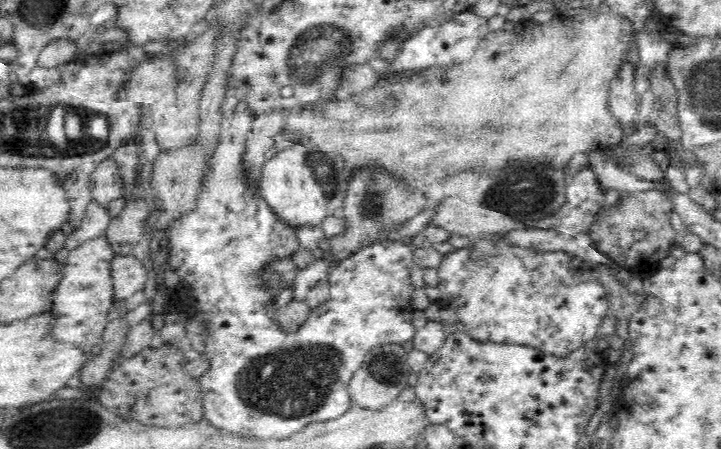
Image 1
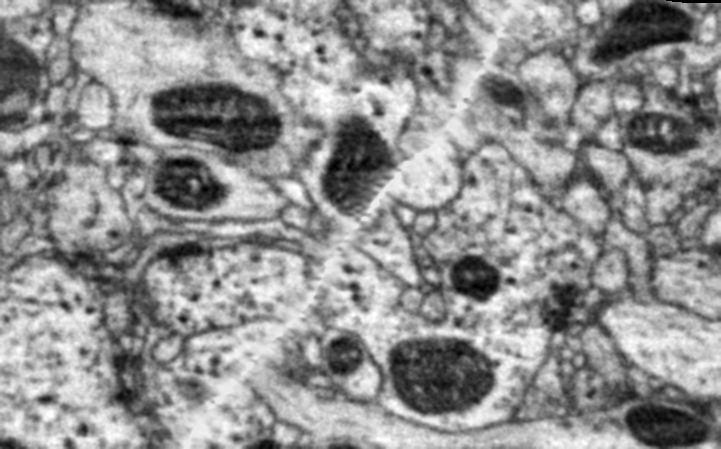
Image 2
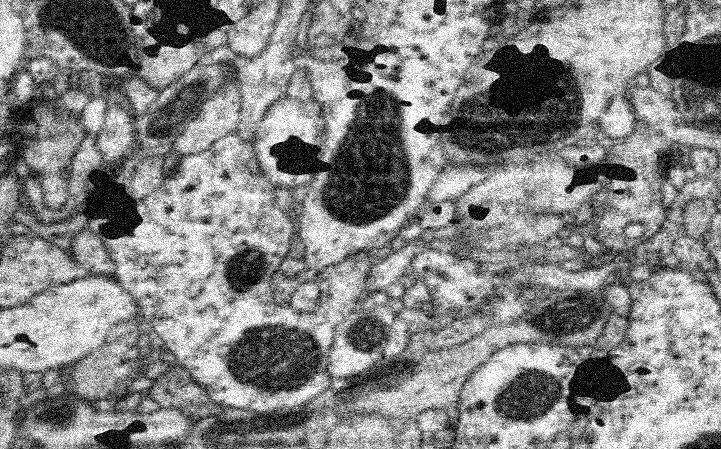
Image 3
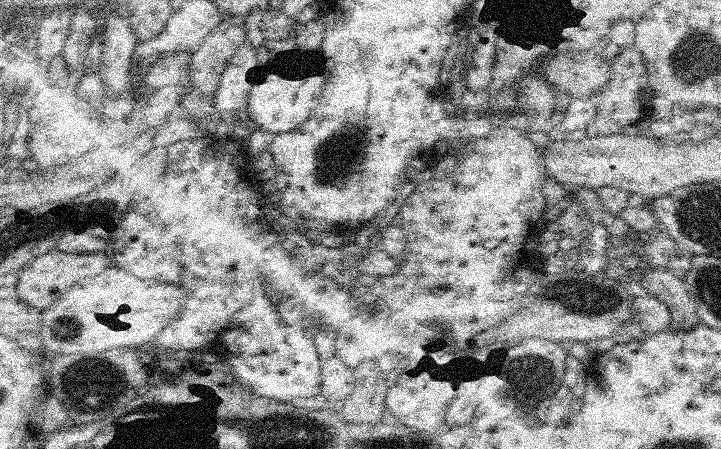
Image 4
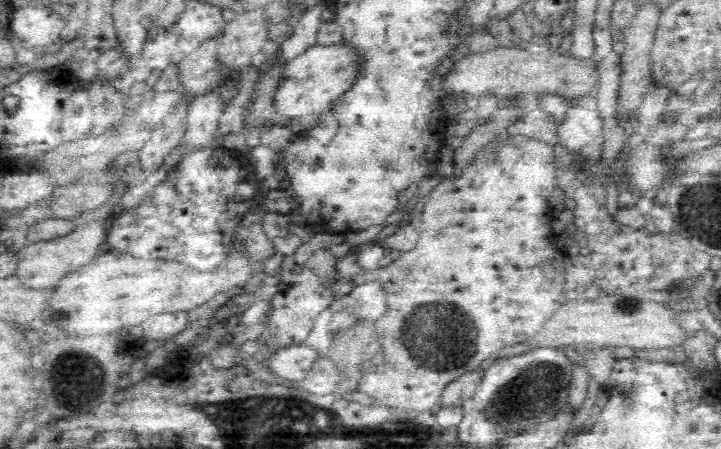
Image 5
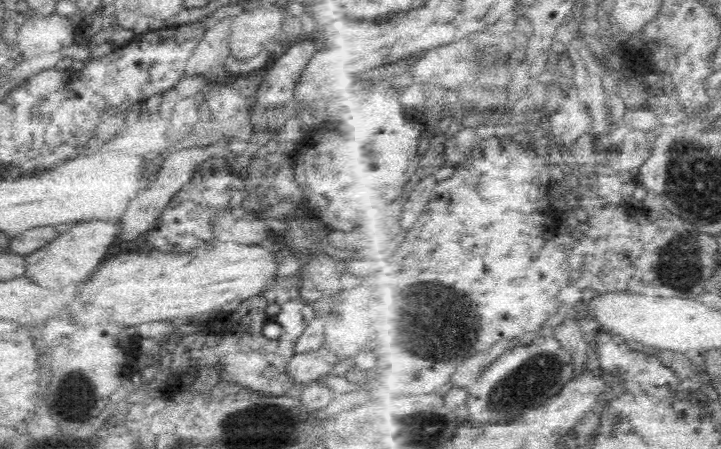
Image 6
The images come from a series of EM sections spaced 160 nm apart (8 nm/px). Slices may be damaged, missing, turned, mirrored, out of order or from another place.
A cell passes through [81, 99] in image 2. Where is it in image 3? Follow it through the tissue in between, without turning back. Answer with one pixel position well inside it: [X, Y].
[617, 122]

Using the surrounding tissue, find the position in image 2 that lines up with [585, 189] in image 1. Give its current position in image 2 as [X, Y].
[128, 186]

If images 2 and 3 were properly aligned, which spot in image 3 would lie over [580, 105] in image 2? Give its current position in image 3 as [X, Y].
[135, 98]

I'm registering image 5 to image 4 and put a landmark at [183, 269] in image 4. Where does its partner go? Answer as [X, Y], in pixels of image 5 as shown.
[170, 259]

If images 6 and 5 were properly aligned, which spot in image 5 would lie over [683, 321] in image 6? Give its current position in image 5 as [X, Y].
[684, 329]

